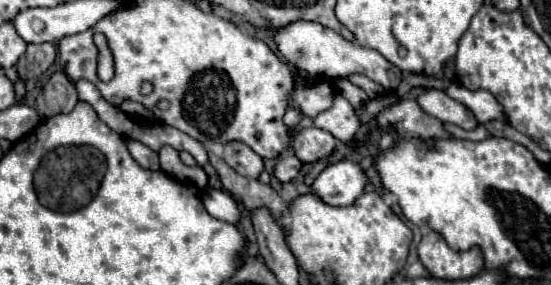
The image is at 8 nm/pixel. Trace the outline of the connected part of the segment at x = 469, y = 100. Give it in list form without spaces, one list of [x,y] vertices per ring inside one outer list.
[[[450,82],[448,84],[448,88],[444,88],[444,92],[450,96],[450,98],[454,98],[454,100],[458,100],[460,104],[464,104],[474,116],[476,116],[476,120],[480,122],[480,124],[486,124],[486,122],[490,122],[490,120],[504,120],[504,116],[502,116],[502,106],[496,102],[496,98],[490,94],[490,92],[486,92],[486,90],[476,90],[476,92],[472,92],[472,90],[468,90],[468,88],[464,88],[462,84],[454,84],[454,82]]]

